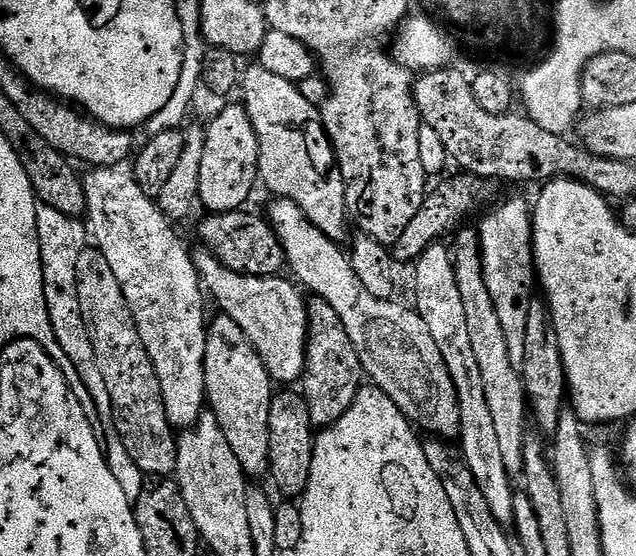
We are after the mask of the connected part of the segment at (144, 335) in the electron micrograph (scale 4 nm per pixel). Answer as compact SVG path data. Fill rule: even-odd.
M97 167L89 174L85 173L83 180L85 182L85 204L87 206L87 221L91 226L91 237L95 242L96 248L101 250L103 255L107 255L107 263L111 263L111 271L115 271L115 279L119 279L119 287L123 287L123 295L131 307L131 315L135 319L135 327L139 331L139 339L147 347L147 355L155 367L155 375L161 384L161 394L163 403L167 411L169 424L177 431L188 431L197 424L202 413L206 412L207 402L205 400L205 339L207 336L207 316L205 317L206 294L203 292L201 277L197 273L197 268L193 262L193 255L190 246L185 246L181 242L181 237L176 233L174 222L170 221L164 213L161 212L161 206L154 198L149 197L139 187L137 180L133 178L132 172L125 167Z

